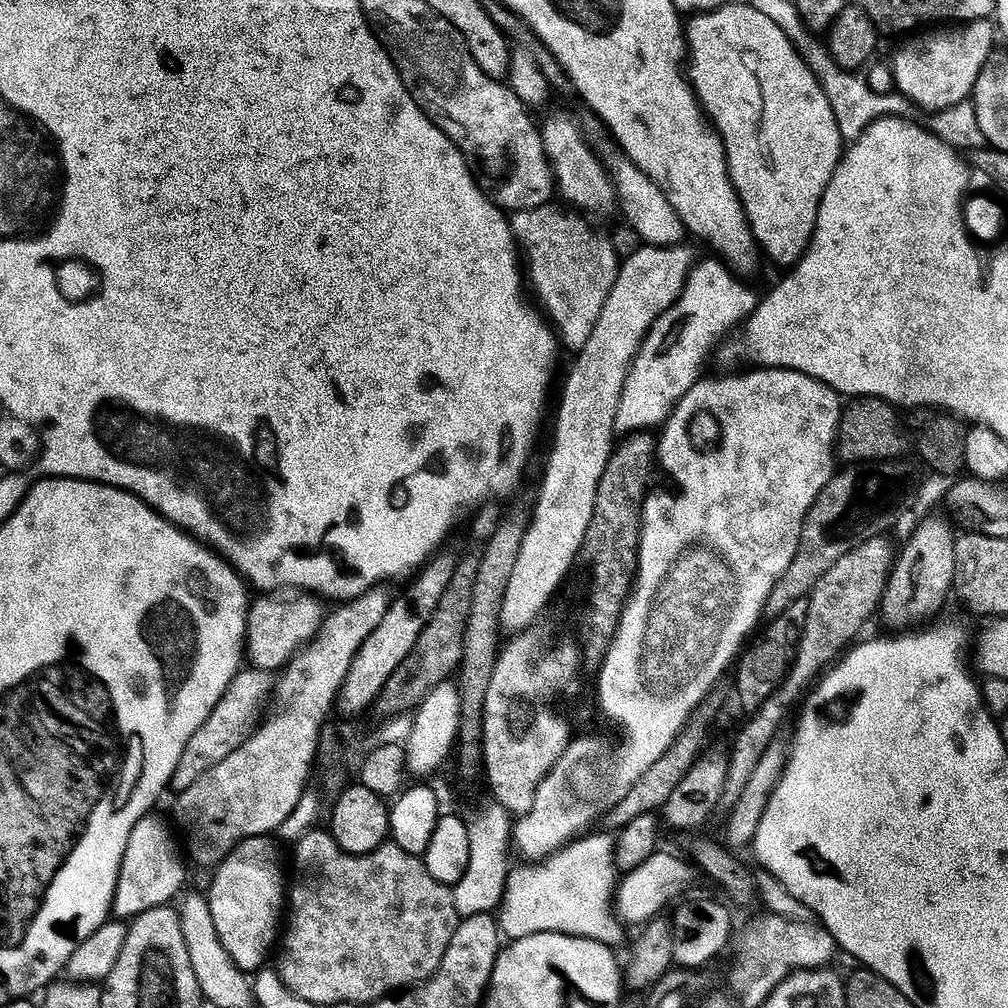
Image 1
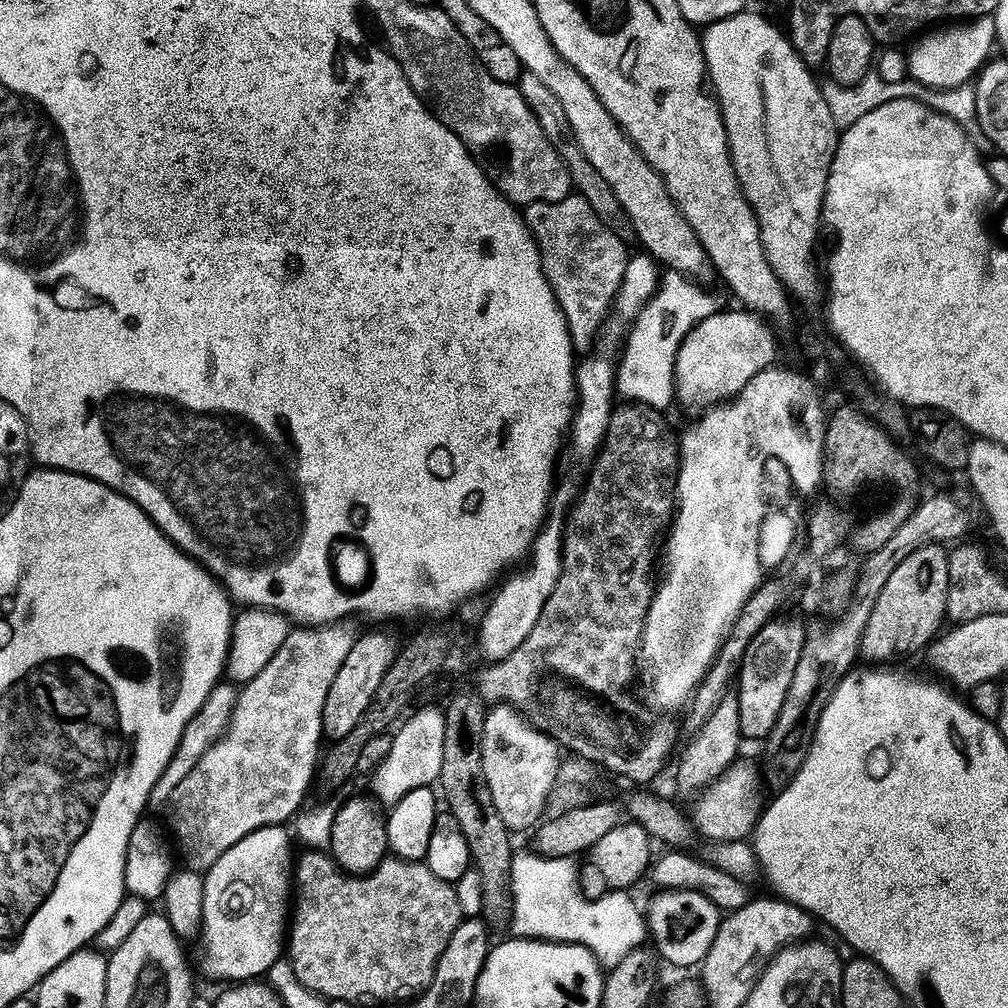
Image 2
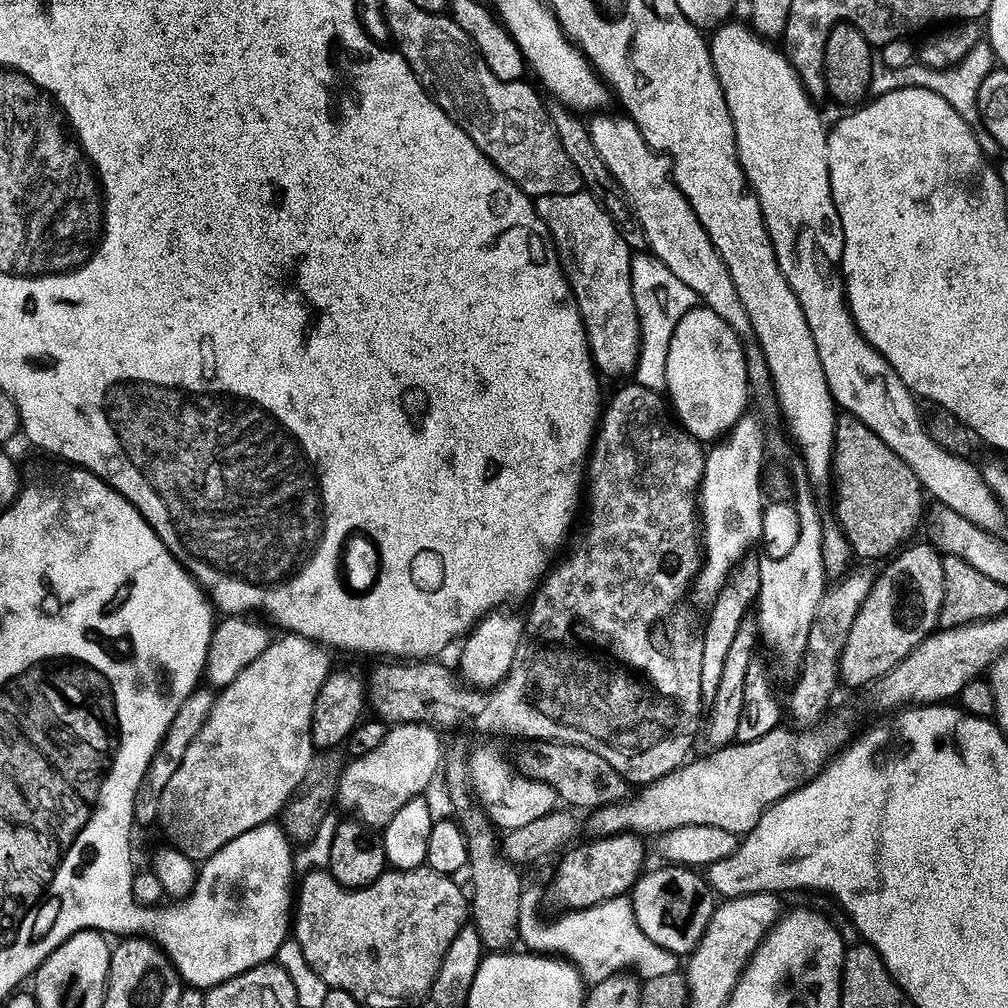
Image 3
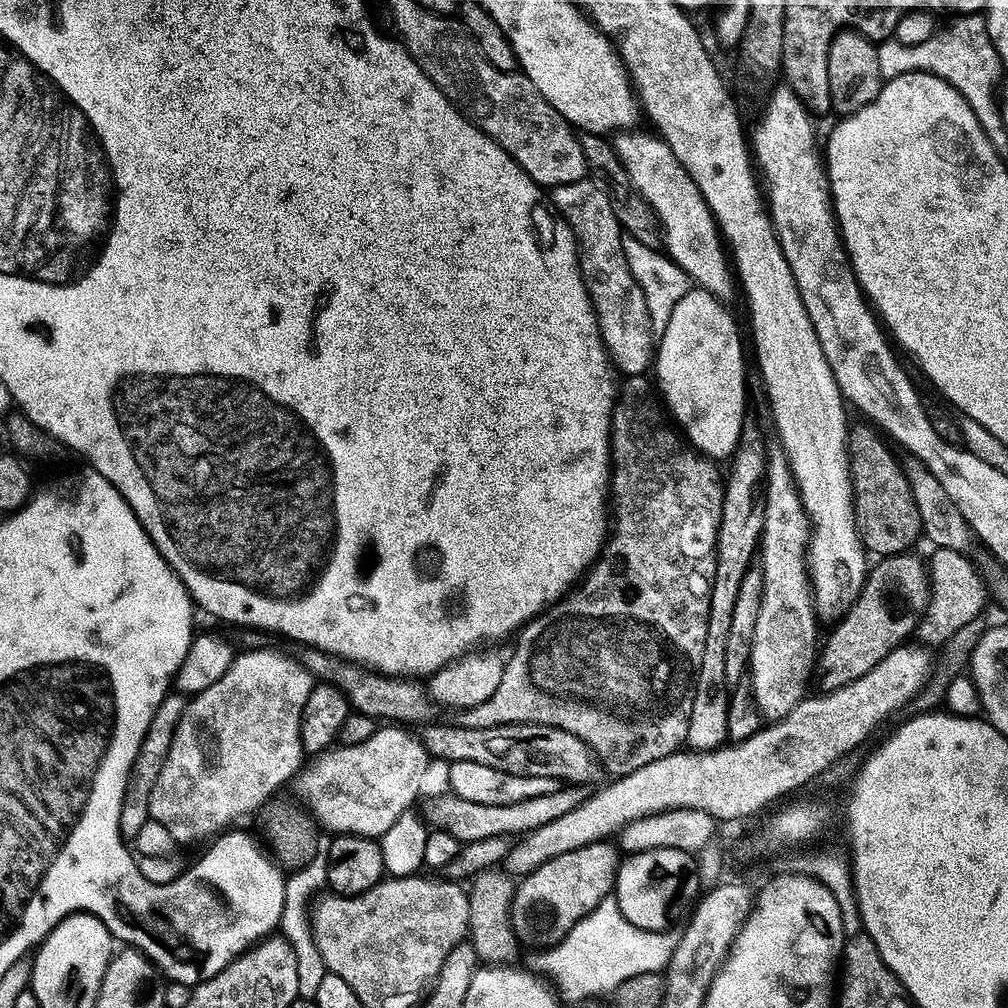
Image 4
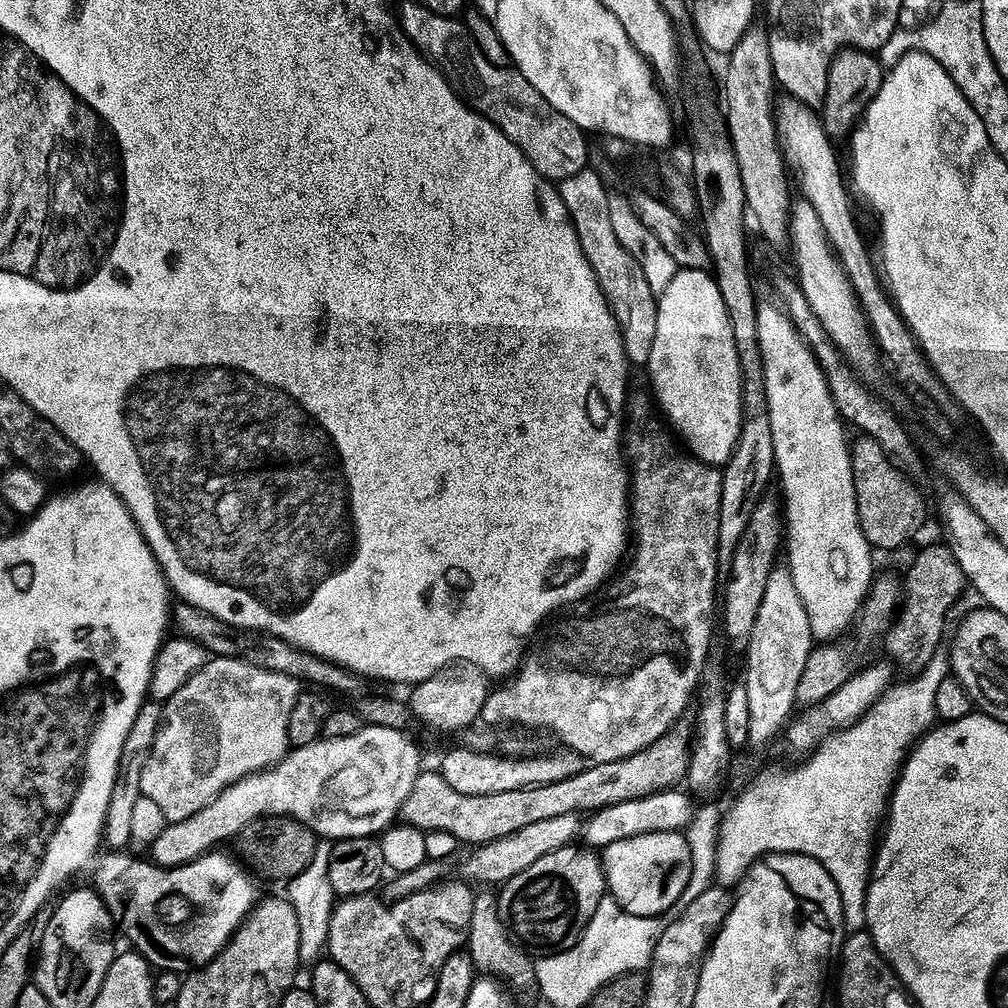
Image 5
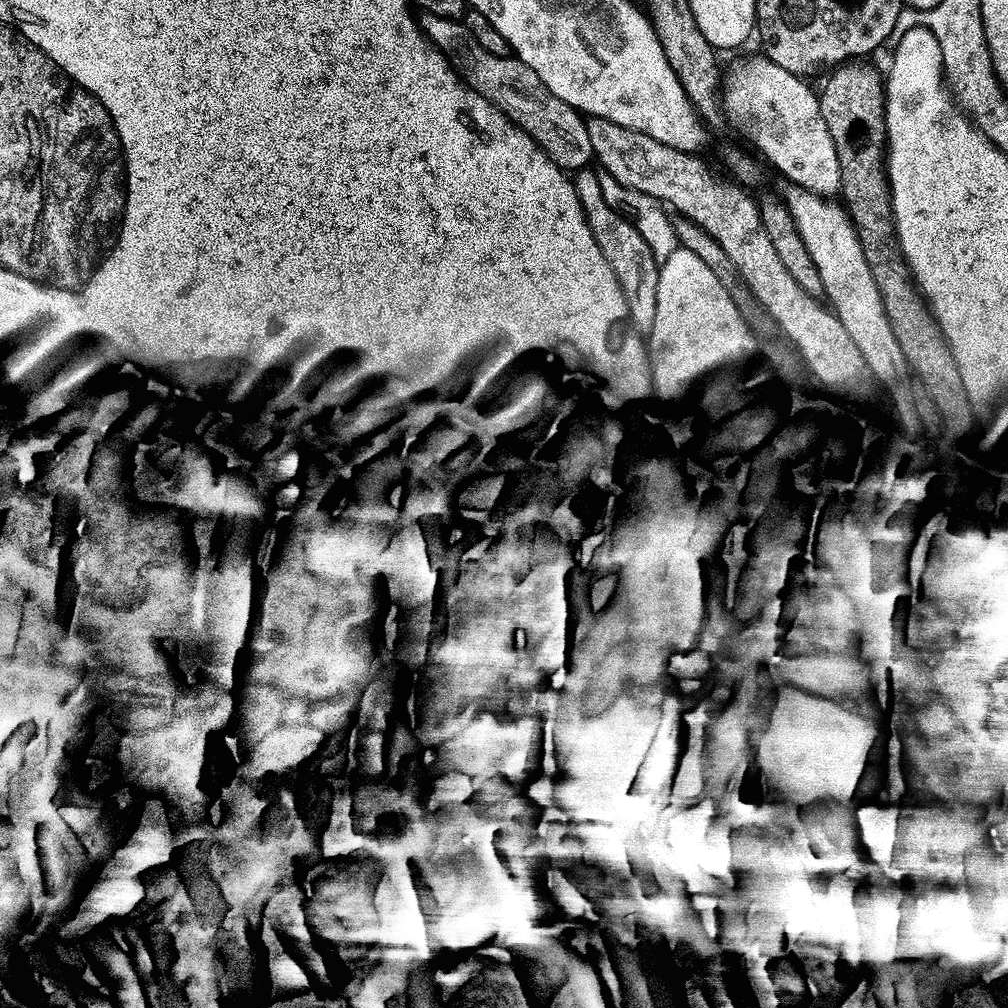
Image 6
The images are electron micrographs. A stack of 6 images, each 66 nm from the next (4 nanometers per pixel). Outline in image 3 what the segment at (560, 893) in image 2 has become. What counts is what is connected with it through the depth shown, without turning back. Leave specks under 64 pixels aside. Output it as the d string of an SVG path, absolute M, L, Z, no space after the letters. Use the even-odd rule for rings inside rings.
M525 891L520 898L519 943L532 954L551 954L575 964L585 981L593 985L606 978L635 969L644 980L677 971L678 957L655 945L635 921L635 912L627 895L615 896L592 908L565 911L547 924L540 917L542 896Z

